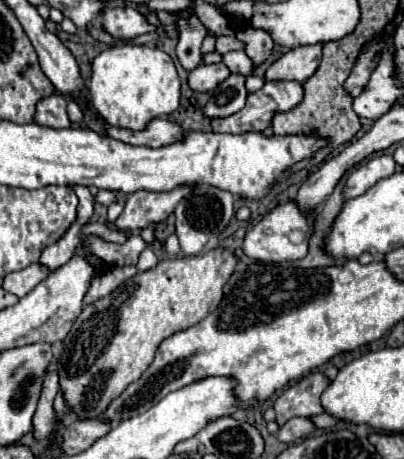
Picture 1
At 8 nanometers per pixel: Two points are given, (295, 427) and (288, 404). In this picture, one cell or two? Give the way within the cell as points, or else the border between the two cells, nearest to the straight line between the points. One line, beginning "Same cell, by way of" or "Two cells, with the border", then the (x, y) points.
Two cells, with the border (280, 426), (283, 426), (286, 422), (288, 422), (288, 420), (290, 420), (290, 418), (309, 417)

